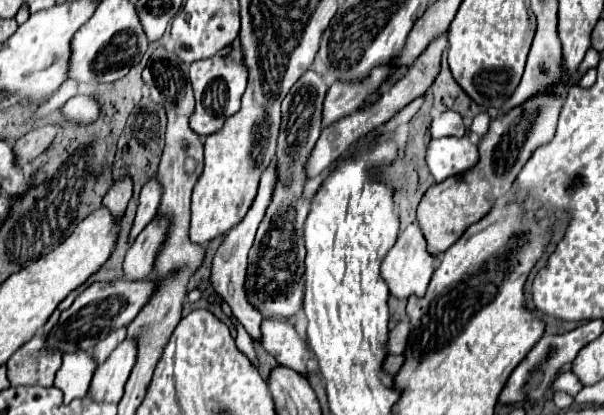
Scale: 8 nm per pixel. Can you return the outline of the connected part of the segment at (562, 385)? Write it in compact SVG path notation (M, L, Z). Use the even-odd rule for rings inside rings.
M566 371L566 373L558 375L558 379L552 383L550 393L554 395L556 391L566 391L568 395L572 395L572 397L574 397L580 389L582 389L582 383L578 381L578 377L576 377L572 371Z

